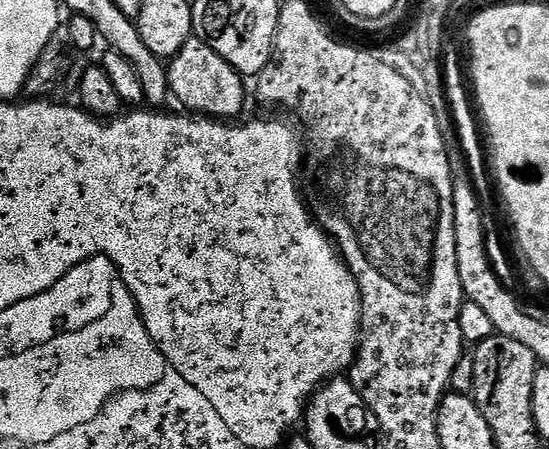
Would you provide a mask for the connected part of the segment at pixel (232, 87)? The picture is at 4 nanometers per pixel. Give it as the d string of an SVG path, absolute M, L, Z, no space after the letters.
M192 35L185 47L181 47L181 51L177 51L177 55L170 58L167 78L171 97L179 97L180 103L187 108L184 110L192 114L212 119L235 119L243 109L244 78L200 37Z

